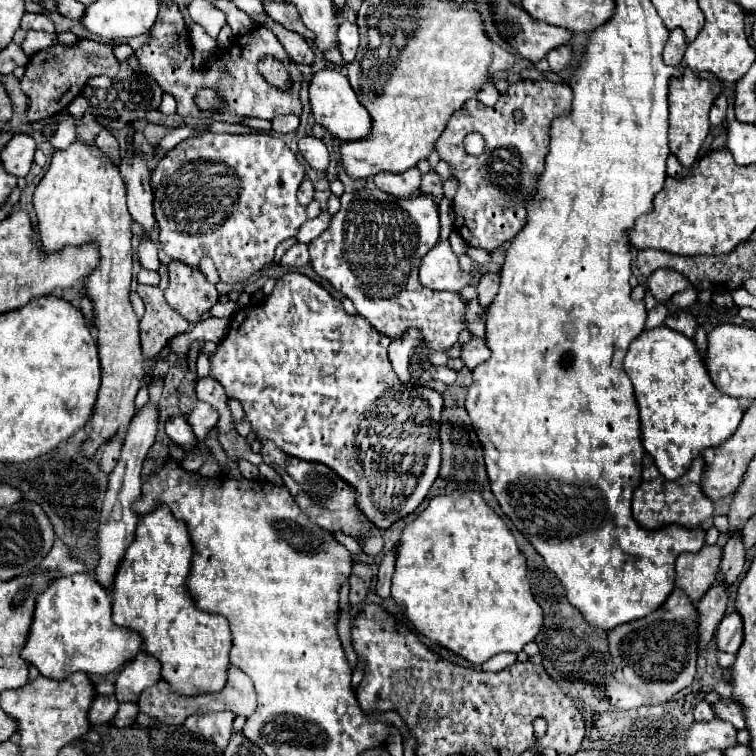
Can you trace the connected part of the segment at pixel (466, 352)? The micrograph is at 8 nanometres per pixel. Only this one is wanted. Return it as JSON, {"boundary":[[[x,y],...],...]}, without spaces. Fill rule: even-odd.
{"boundary":[[[472,338],[470,342],[462,344],[460,358],[466,364],[466,368],[470,368],[470,370],[474,370],[484,360],[488,360],[488,356],[490,356],[490,352],[488,352],[488,346],[484,344],[482,338]]]}

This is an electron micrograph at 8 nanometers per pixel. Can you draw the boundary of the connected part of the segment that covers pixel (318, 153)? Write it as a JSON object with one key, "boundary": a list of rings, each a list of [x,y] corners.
{"boundary":[[[304,136],[298,140],[298,154],[304,156],[304,160],[310,164],[310,168],[324,172],[330,162],[330,154],[322,140],[314,136]]]}

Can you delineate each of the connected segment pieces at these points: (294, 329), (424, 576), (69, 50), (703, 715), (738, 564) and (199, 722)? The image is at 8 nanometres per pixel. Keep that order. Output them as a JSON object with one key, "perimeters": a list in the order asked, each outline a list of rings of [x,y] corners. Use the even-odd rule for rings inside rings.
{"perimeters":[[[[288,272],[276,280],[276,286],[270,296],[266,296],[262,302],[250,304],[246,308],[236,310],[230,316],[228,334],[224,340],[216,346],[210,358],[210,376],[216,378],[228,396],[240,400],[246,418],[250,420],[252,428],[258,434],[258,440],[272,440],[278,444],[280,450],[284,450],[290,456],[296,456],[300,460],[308,462],[320,462],[326,464],[332,472],[336,472],[350,488],[356,490],[356,508],[380,530],[390,528],[396,520],[412,514],[422,500],[426,498],[430,486],[434,484],[438,470],[440,470],[440,414],[442,414],[442,396],[436,390],[424,388],[424,386],[406,386],[398,380],[398,376],[392,372],[392,366],[388,366],[388,354],[380,346],[380,334],[362,318],[362,316],[350,316],[344,312],[340,300],[332,298],[320,284],[310,280],[308,276],[300,272]]],[[[456,490],[452,494],[434,496],[426,510],[402,530],[402,536],[396,544],[392,598],[398,606],[400,620],[404,610],[404,622],[412,632],[430,638],[438,646],[472,664],[482,664],[500,652],[518,654],[536,638],[544,620],[542,608],[530,594],[526,560],[522,552],[518,552],[512,532],[502,518],[496,516],[490,506],[486,506],[478,492]]],[[[80,40],[74,46],[54,44],[46,50],[40,50],[38,54],[30,58],[26,66],[26,74],[20,80],[22,90],[30,98],[30,122],[50,120],[54,114],[64,110],[82,92],[88,78],[100,76],[100,74],[116,78],[118,70],[120,70],[120,62],[114,58],[110,44]]],[[[702,700],[702,702],[696,704],[696,708],[694,708],[694,720],[696,720],[696,722],[712,720],[712,708],[710,708],[710,702]]],[[[736,536],[736,540],[728,540],[724,546],[724,554],[720,560],[720,574],[724,578],[720,578],[720,582],[724,580],[726,586],[732,586],[738,578],[738,574],[744,568],[744,546],[742,546],[742,536]]],[[[210,712],[210,714],[190,716],[184,722],[184,726],[190,732],[214,742],[220,750],[226,750],[230,734],[232,734],[232,720],[234,720],[232,712]]]]}

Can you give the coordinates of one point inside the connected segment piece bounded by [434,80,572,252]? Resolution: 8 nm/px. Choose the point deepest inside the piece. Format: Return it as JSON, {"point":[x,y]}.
{"point":[489,205]}

